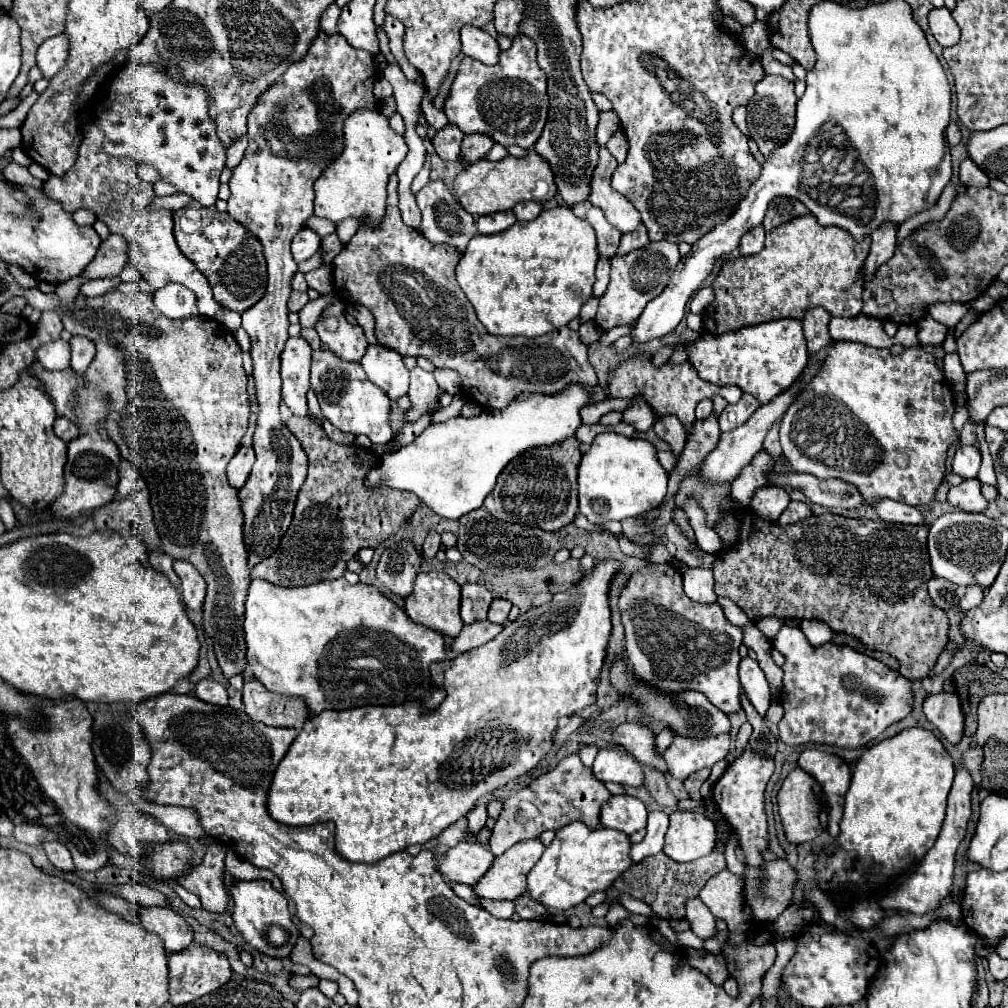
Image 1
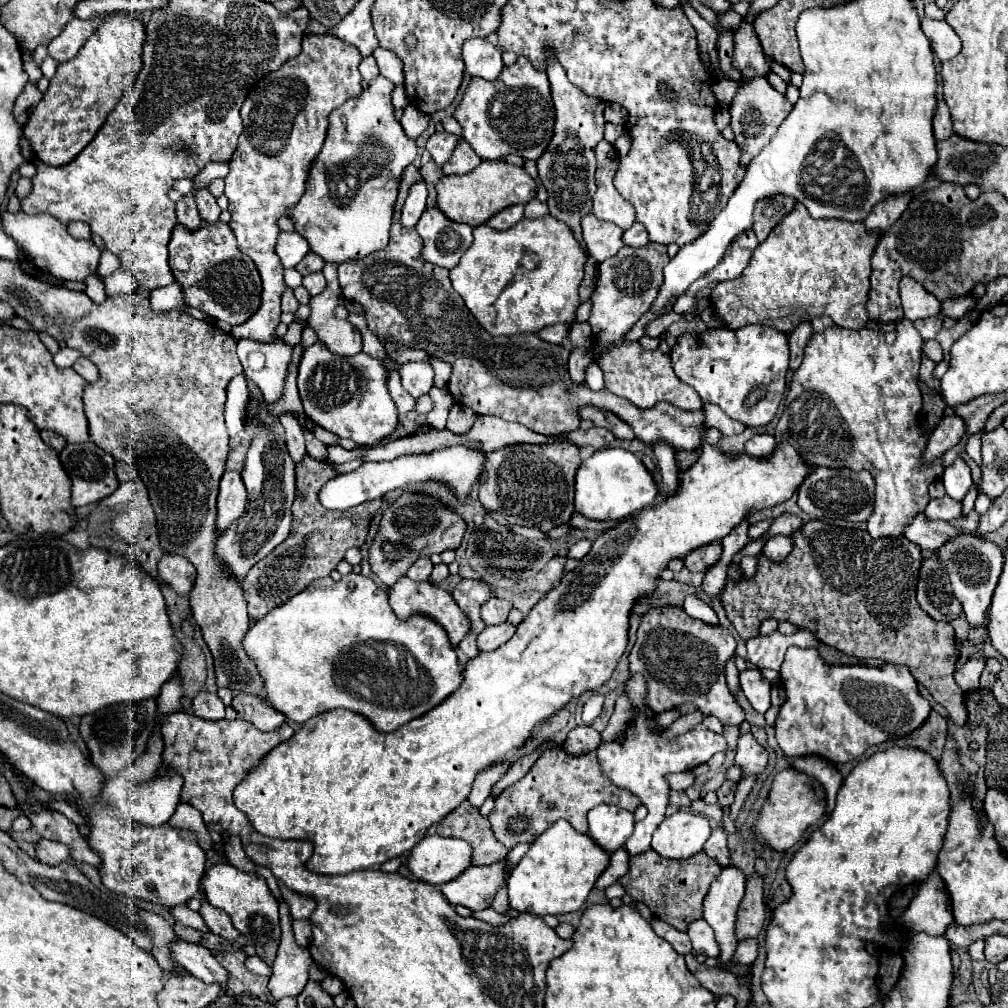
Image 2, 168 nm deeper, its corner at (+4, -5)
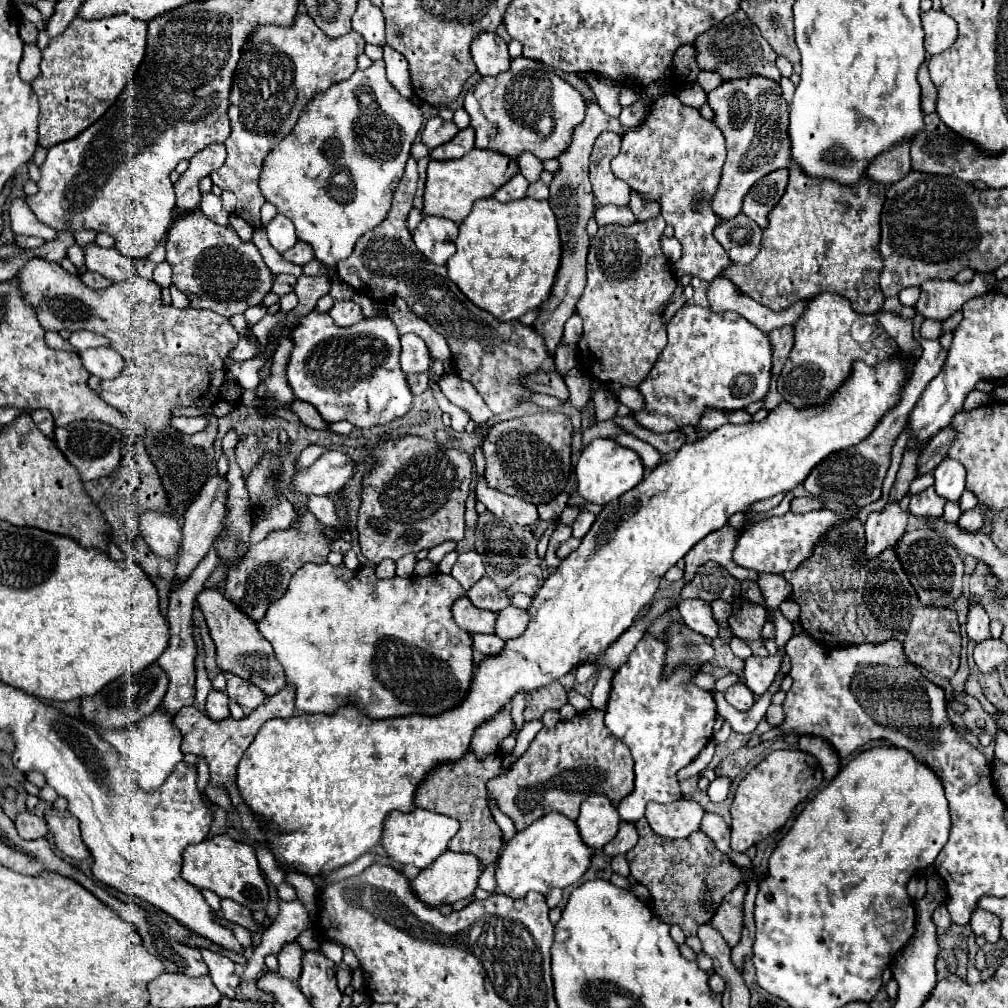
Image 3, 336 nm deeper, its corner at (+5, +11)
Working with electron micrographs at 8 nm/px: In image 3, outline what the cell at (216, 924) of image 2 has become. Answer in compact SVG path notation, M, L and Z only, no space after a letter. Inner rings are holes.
M221 900L221 914L223 914L223 918L227 918L231 922L237 922L239 926L243 926L251 932L257 930L251 912L247 908L243 908L241 904L235 904L235 900Z

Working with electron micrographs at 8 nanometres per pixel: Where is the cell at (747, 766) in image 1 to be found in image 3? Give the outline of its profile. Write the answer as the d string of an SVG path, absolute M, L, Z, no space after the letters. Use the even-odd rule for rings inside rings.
M779 676L779 678L775 680L775 684L773 684L763 696L759 696L757 702L755 702L749 710L745 710L745 712L735 710L731 704L727 704L727 700L723 698L721 692L715 694L717 712L731 724L733 730L737 730L737 732L741 732L741 734L751 734L751 732L757 728L757 724L763 720L763 716L765 716L765 712L767 712L767 708L769 708L769 704L771 704L771 696L779 690L781 678L783 678L783 676Z

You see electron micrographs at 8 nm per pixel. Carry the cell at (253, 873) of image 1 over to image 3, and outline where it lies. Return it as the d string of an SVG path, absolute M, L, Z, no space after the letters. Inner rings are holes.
M297 942L285 944L283 950L277 954L277 960L279 960L277 972L279 972L279 976L285 976L287 980L297 982L299 974L301 974L303 954L305 954L305 950L301 948L301 944L297 944Z

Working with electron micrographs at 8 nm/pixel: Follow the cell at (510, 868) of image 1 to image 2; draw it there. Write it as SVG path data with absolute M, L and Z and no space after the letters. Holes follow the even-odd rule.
M496 862L490 866L472 866L456 880L440 884L438 890L452 906L484 910L492 904L494 894L506 882L506 878L508 874L504 870L504 862Z

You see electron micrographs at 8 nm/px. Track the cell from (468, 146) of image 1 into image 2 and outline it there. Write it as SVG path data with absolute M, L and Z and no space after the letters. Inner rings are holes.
M464 140L458 142L452 158L442 166L444 174L466 174L470 170L474 170L482 160L476 156L476 152L472 152L472 146L468 146Z

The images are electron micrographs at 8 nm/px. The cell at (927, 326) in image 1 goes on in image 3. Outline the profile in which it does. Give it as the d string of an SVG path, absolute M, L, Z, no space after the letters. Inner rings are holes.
M977 272L971 282L959 284L955 280L929 280L921 284L921 296L915 304L915 310L923 318L947 320L953 312L961 310L961 306L985 292L989 292L995 284L995 274Z

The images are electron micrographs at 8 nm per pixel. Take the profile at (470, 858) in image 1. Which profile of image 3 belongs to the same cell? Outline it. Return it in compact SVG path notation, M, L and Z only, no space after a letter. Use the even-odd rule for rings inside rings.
M415 808L411 814L391 814L385 820L381 844L395 862L413 864L423 870L449 850L449 842L457 832L459 832L459 822L455 818L447 818L447 816L431 812L431 810Z

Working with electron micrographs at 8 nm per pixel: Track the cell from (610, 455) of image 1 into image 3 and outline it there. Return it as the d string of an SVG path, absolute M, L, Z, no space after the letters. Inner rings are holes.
M595 438L589 446L583 448L577 466L577 480L579 480L579 494L593 504L607 504L635 488L643 476L645 476L645 466L639 460L639 454L631 448L625 448L617 444L613 438Z

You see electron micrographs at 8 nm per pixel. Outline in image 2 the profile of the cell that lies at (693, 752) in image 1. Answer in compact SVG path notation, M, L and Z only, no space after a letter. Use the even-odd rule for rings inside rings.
M634 674L624 684L624 692L634 704L634 718L626 726L620 738L612 742L602 742L598 746L598 760L602 766L602 772L618 786L628 788L630 792L638 796L641 802L648 808L648 814L644 820L634 824L634 832L626 842L626 850L630 856L642 854L650 848L652 832L658 828L658 824L666 817L666 809L669 803L669 787L664 776L672 772L686 772L696 768L698 764L708 762L716 752L726 750L726 740L720 734L710 732L702 724L692 728L690 732L674 738L664 740L656 728L650 728L650 724L656 724L654 712L646 706L646 680L640 674Z

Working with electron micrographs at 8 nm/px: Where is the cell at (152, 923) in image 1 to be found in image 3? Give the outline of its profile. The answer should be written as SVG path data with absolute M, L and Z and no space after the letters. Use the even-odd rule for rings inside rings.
M201 948L201 956L203 956L203 962L209 968L209 976L213 978L213 984L219 988L219 992L229 998L235 998L237 984L239 984L239 976L235 974L235 964L221 952L213 952L209 948Z

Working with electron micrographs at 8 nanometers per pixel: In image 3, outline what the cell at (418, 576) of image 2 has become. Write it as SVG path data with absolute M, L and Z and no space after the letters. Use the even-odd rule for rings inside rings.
M407 554L407 556L399 558L399 560L397 560L397 576L401 576L401 578L411 578L415 564L417 564L417 556L415 556L415 554Z

